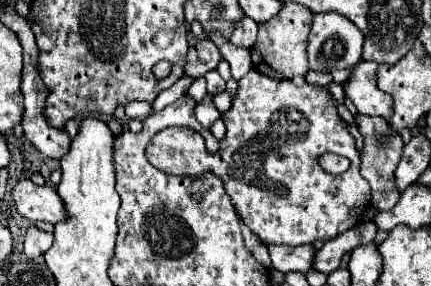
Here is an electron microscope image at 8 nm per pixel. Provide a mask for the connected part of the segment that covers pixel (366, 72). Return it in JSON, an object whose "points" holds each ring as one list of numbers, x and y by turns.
{"points":[[373,61,359,63,345,83,345,91,353,99,359,113,387,119,393,115,393,99,389,99,389,95,377,87,377,67,379,65]]}

